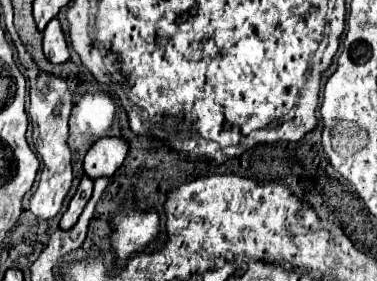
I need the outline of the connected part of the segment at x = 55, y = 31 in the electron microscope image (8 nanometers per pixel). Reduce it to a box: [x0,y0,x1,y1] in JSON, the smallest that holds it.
[44,17,70,63]

